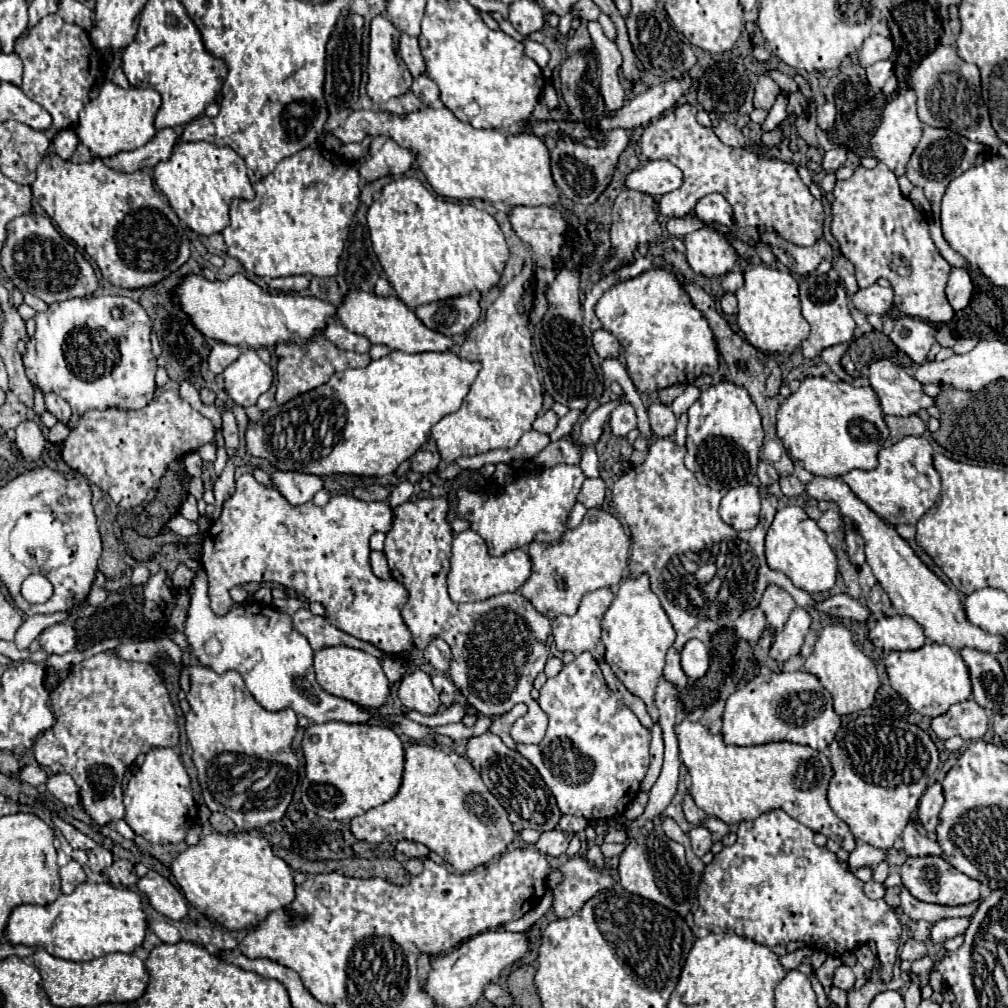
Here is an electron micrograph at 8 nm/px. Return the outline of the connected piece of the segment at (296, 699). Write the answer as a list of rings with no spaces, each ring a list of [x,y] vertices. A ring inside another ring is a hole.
[[[202,568],[196,572],[188,592],[190,592],[190,606],[184,636],[188,640],[192,656],[198,658],[198,662],[202,662],[204,666],[214,668],[218,674],[224,674],[226,670],[240,672],[250,694],[262,708],[272,712],[294,708],[296,714],[306,716],[312,722],[340,720],[340,722],[364,724],[372,716],[372,712],[360,708],[358,704],[332,696],[318,686],[312,668],[314,650],[310,648],[308,640],[292,626],[292,616],[278,612],[270,604],[244,602],[232,608],[226,616],[218,618],[210,608],[208,581]],[[212,636],[216,636],[222,642],[222,652],[214,658],[208,652],[204,652],[204,642]]]

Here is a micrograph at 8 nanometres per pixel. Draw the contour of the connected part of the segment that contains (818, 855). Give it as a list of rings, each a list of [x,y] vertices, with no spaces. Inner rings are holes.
[[[770,810],[756,820],[740,822],[736,844],[724,848],[714,856],[712,864],[706,866],[698,886],[700,906],[694,912],[694,924],[708,930],[732,930],[738,936],[746,936],[768,946],[778,956],[786,954],[786,946],[792,940],[798,940],[814,950],[822,950],[830,956],[842,956],[860,944],[874,942],[881,966],[878,978],[880,982],[890,982],[902,926],[896,912],[884,900],[870,900],[862,892],[862,886],[864,882],[850,872],[848,864],[840,864],[836,854],[814,844],[814,832],[810,828],[790,818],[782,810]]]

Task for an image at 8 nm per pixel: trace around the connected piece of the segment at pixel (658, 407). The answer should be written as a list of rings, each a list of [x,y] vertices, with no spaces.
[[[654,402],[654,404],[648,408],[648,416],[650,416],[652,432],[654,432],[658,438],[666,438],[666,436],[672,436],[672,434],[674,434],[678,420],[676,420],[674,412],[670,410],[670,406],[660,404],[660,402]]]

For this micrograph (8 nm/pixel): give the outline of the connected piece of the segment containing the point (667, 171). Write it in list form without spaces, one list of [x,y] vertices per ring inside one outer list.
[[[650,160],[646,166],[634,170],[626,178],[630,190],[638,190],[650,196],[664,196],[682,184],[682,172],[668,160]]]

